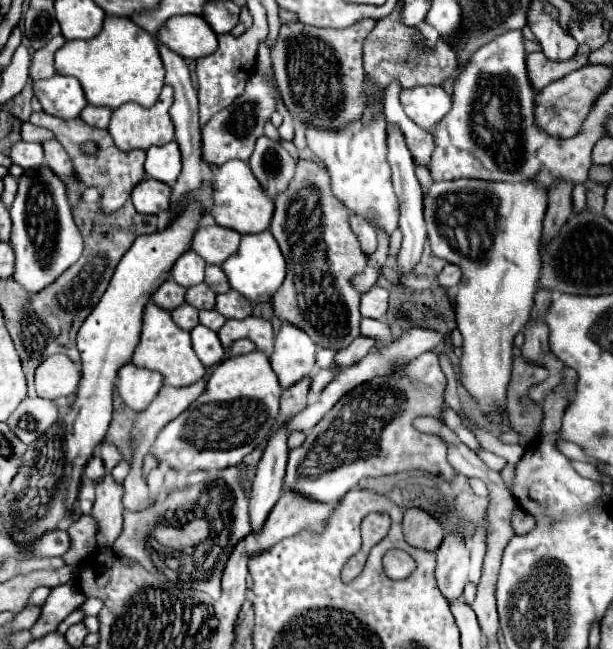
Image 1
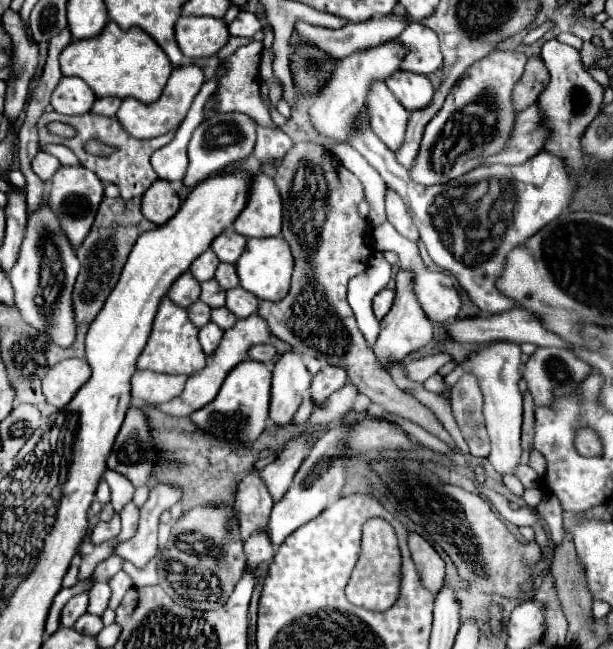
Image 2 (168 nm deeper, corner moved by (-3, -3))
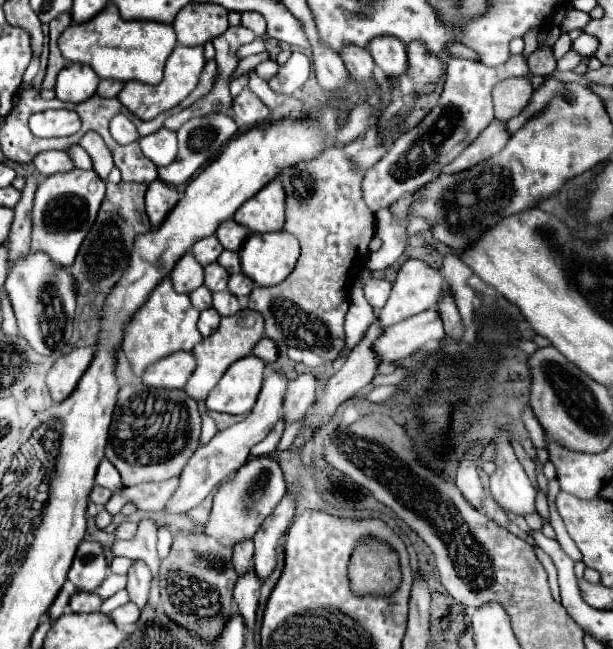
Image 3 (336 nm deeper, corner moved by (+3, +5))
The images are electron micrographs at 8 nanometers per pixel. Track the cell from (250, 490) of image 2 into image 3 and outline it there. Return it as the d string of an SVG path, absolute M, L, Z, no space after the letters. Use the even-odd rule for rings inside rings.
M245 540L243 544L233 548L233 566L235 566L235 572L239 576L249 570L251 556L253 556L253 542L251 540Z

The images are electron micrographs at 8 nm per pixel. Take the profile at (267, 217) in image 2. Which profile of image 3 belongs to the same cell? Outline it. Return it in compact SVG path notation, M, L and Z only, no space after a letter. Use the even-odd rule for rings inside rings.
M273 180L247 200L233 216L251 232L279 232L285 224L285 190L279 180Z

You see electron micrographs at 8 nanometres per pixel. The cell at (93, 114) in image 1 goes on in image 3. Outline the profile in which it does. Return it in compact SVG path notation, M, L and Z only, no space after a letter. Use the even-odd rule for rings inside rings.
M101 80L97 94L105 96L105 98L113 98L123 90L123 86L125 86L125 82L119 82L119 80Z

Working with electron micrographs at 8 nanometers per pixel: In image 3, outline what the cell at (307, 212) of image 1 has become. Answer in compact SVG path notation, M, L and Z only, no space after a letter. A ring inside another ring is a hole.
M329 148L319 158L301 162L297 168L285 170L279 180L283 182L287 194L287 222L285 230L291 232L301 244L301 258L295 270L277 286L257 286L249 294L249 308L259 310L265 318L267 336L283 346L311 348L315 354L325 360L335 360L339 348L343 348L345 332L343 320L349 308L349 292L355 278L365 268L365 260L369 256L369 242L375 236L375 214L365 208L361 200L361 176L363 170L357 170L347 158L343 148Z

